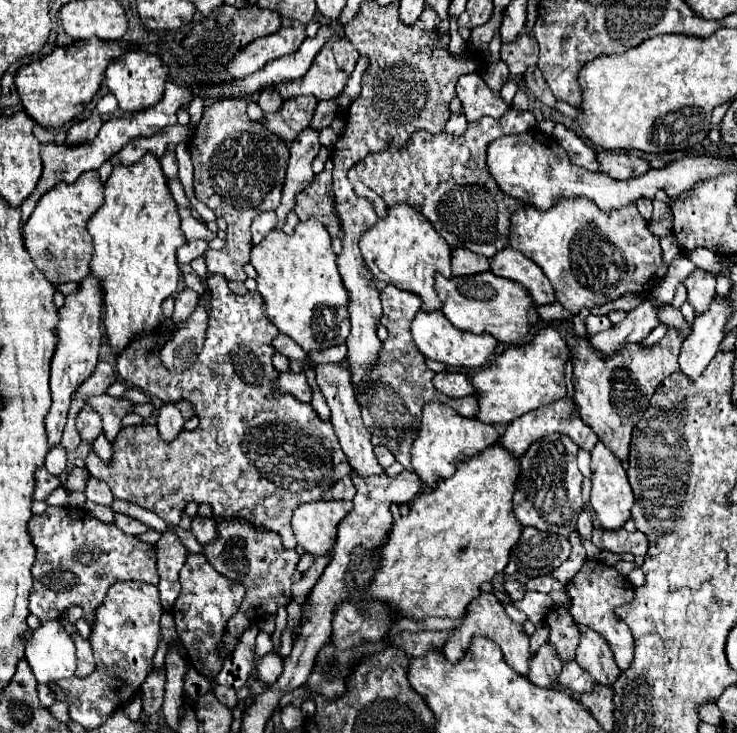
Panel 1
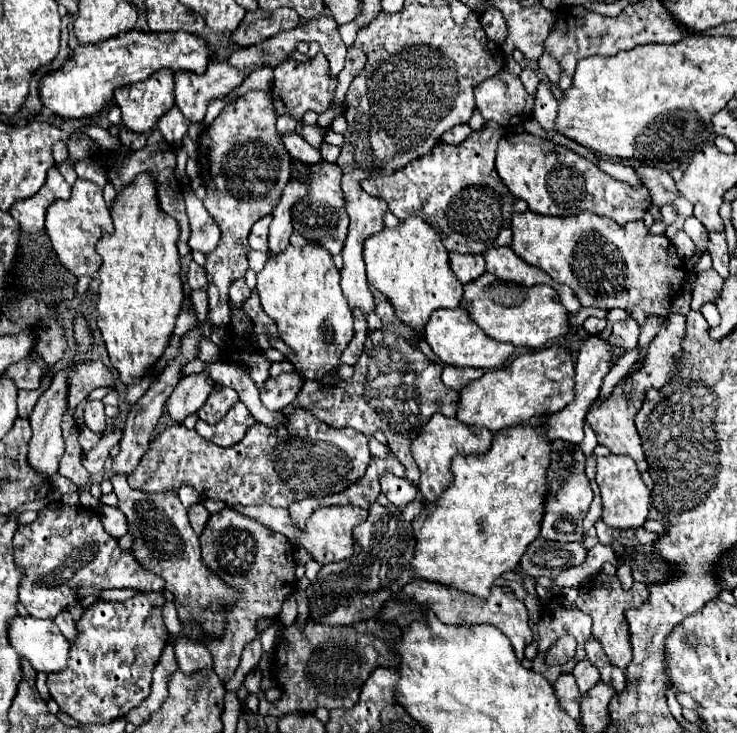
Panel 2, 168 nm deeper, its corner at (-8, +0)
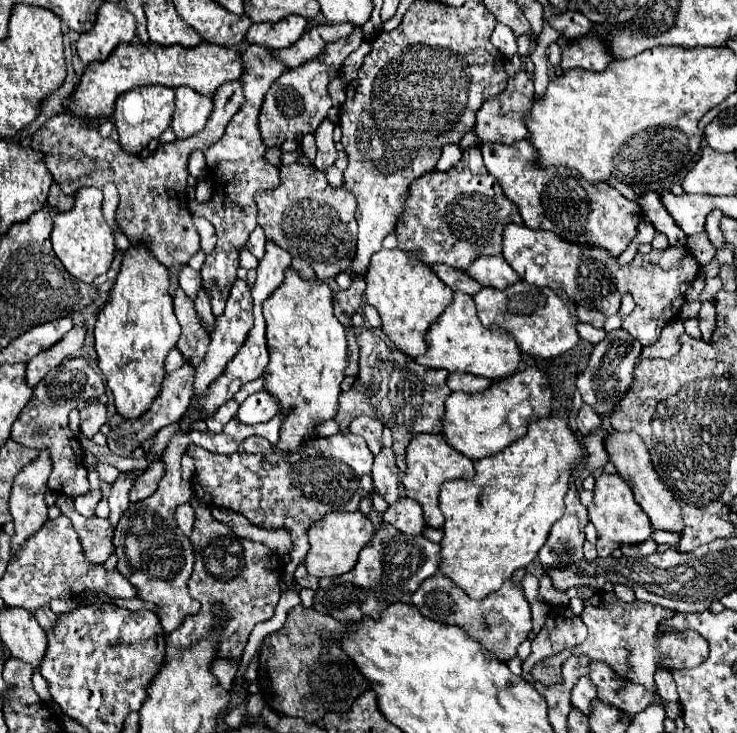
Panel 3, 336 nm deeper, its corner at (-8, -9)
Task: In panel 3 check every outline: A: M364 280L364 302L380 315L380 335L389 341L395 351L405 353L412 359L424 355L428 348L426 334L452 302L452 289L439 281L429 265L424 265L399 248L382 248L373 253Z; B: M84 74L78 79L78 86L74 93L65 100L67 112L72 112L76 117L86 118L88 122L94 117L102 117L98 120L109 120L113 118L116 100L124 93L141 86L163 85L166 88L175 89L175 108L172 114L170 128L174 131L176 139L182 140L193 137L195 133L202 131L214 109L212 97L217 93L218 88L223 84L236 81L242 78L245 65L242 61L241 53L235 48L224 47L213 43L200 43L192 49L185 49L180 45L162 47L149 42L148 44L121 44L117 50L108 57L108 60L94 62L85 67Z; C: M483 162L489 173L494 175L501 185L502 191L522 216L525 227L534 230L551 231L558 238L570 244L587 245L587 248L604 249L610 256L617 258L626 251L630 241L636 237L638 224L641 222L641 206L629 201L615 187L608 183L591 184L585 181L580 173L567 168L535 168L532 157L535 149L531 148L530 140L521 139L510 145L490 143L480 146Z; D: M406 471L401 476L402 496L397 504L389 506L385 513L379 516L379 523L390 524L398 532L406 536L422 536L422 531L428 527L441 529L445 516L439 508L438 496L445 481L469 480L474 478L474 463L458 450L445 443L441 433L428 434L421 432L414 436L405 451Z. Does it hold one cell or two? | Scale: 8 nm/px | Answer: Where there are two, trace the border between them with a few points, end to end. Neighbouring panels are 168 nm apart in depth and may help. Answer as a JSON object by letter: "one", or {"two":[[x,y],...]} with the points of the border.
{"A":"one","B":{"two":[[175,90],[183,85],[211,98]]},"C":"one","D":{"two":[[403,494],[412,499],[421,508],[422,520],[427,525]]}}

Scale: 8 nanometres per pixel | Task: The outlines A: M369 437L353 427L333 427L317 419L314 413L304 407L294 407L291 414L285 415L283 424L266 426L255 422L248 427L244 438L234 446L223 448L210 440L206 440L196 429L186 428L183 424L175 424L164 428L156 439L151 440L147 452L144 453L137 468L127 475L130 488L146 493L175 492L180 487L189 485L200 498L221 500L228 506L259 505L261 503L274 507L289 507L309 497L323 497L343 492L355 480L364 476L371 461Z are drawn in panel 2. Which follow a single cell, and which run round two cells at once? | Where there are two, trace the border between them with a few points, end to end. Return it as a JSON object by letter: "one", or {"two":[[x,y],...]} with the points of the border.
{"A":"one"}

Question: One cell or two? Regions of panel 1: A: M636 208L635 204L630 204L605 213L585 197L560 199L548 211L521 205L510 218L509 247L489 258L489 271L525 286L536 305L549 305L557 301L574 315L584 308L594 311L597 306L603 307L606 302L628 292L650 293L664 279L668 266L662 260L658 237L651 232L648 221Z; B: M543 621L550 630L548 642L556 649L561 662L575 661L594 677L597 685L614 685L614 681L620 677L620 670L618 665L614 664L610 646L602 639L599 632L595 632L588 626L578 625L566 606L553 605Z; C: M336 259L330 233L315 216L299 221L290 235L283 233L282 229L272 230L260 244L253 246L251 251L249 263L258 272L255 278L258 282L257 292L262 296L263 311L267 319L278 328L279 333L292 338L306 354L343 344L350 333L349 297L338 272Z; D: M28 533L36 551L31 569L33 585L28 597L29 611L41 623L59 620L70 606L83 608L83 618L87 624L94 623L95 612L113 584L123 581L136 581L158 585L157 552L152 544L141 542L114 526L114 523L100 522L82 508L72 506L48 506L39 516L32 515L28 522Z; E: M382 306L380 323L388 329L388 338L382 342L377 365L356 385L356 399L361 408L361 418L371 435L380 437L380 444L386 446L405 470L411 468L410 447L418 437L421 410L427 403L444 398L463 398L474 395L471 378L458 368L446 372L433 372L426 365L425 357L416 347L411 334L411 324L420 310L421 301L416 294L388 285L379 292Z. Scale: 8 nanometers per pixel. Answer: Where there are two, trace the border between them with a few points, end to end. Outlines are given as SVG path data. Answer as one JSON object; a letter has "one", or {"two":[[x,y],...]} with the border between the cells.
{"A":{"two":[[509,247],[511,246],[520,251],[537,265],[553,288],[556,300]]},"B":{"two":[[579,625],[580,637],[574,651],[575,660]]},"C":"one","D":"one","E":{"two":[[437,373],[431,379],[431,382],[445,397]]}}

